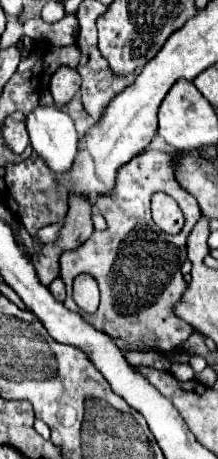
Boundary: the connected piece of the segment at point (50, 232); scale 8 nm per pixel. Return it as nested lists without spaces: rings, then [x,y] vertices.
[[[58,223],[48,225],[38,231],[37,238],[43,244],[55,242],[60,228],[62,228],[62,225]]]

